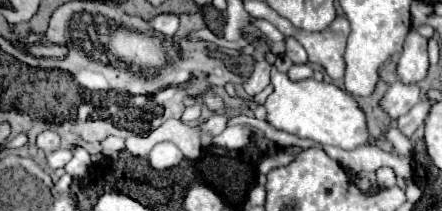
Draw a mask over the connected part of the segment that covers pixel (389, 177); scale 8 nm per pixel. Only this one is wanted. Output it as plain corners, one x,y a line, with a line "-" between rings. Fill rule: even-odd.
380,168
380,170
376,172
376,176
378,176
380,188
390,188
390,186
396,184
396,176
394,176
392,168

